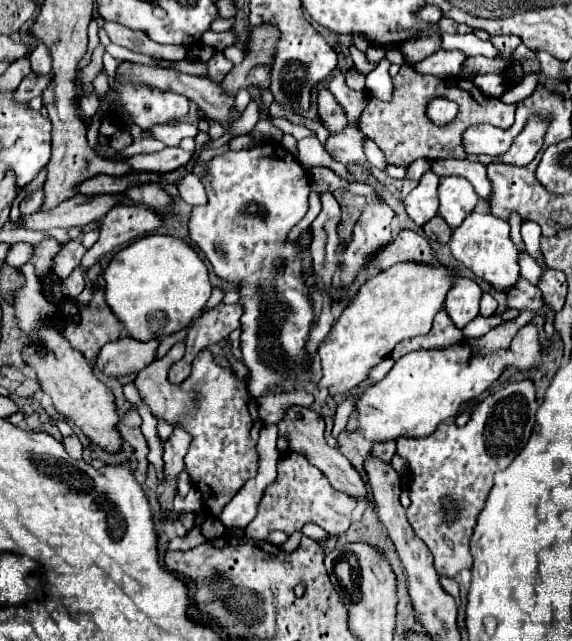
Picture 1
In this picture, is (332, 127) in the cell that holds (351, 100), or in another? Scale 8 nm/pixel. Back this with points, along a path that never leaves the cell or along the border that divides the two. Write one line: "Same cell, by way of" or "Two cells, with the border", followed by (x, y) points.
Two cells, with the border (328, 89), (332, 94), (334, 94), (334, 98), (338, 101), (338, 104), (342, 106), (343, 111), (346, 113), (348, 124)

